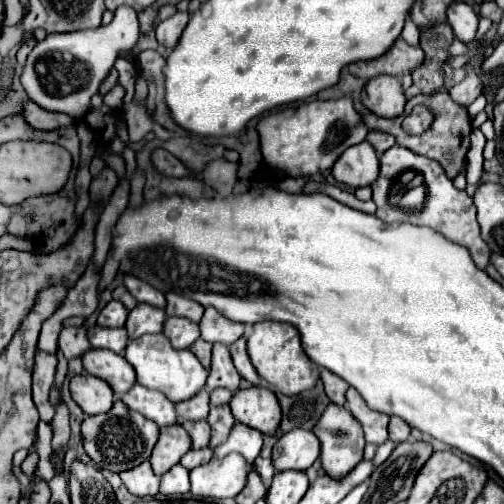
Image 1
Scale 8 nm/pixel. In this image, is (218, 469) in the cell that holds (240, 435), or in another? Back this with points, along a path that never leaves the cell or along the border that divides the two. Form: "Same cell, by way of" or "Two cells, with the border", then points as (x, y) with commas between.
Two cells, with the border (214, 457), (221, 459), (229, 454), (237, 453), (241, 454), (252, 466)

